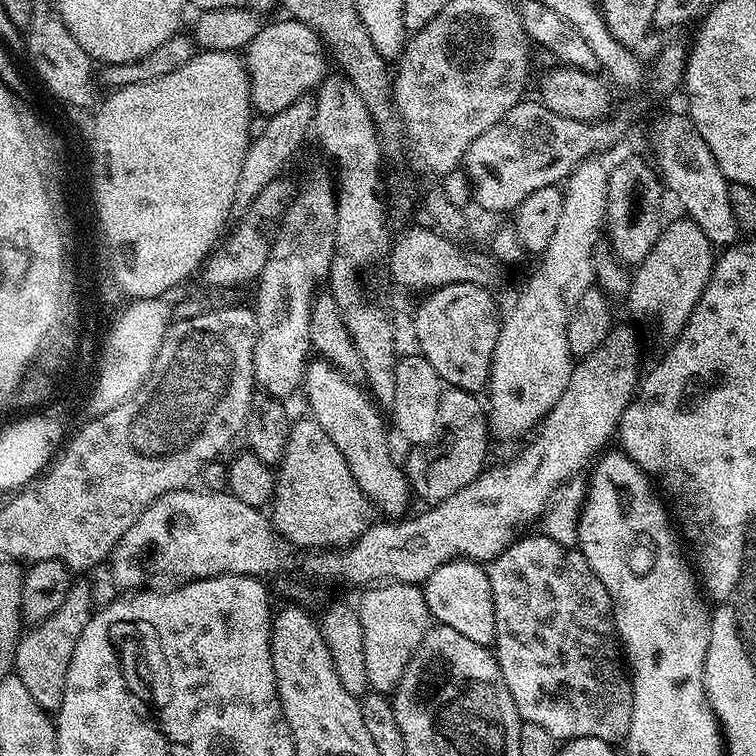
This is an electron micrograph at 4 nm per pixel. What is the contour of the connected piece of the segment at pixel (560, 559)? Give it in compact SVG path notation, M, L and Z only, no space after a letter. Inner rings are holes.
M543 534L524 536L512 541L502 554L498 554L487 565L490 578L490 590L494 598L494 618L496 619L496 642L494 655L502 670L502 678L510 690L510 698L514 698L514 706L518 710L521 721L529 720L534 726L544 727L549 734L554 734L557 742L567 742L574 738L602 738L602 742L616 746L627 741L630 734L630 718L634 714L634 698L632 682L622 659L622 648L616 634L616 617L612 614L612 599L604 583L594 574L587 558L581 554L579 547L566 546Z

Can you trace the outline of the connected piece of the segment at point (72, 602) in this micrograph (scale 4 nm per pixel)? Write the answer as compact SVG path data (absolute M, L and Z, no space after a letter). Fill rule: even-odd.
M77 579L72 589L66 594L66 602L50 614L40 624L31 625L21 635L16 647L14 675L26 686L27 692L34 697L34 702L42 706L46 713L55 713L62 702L62 694L66 690L66 670L70 670L70 658L74 658L74 646L78 646L78 638L82 630L86 630L86 622L90 622L94 611L92 604L92 588L86 581Z

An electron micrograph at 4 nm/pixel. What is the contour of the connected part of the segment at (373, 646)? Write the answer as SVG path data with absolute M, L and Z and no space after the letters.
M380 582L365 592L368 593L358 603L358 611L362 622L368 687L374 692L391 694L396 691L414 650L418 650L430 627L424 590L419 584Z

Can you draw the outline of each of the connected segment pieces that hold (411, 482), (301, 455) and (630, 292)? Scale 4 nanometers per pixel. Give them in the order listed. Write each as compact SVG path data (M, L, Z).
M445 387L442 402L438 406L438 414L443 428L442 435L434 444L425 444L411 449L406 463L406 479L408 487L429 505L450 498L450 494L458 494L462 486L470 486L474 478L485 471L484 459L488 456L488 440L490 441L490 425L485 405L480 405L481 397L474 392L461 388Z
M305 418L297 424L295 421L289 427L288 445L275 477L276 492L270 505L272 527L297 549L343 549L353 544L373 519L374 509L358 482L354 482L346 458L342 458L338 446L330 442L326 430L314 419Z
M679 219L673 224L672 221L665 223L660 229L654 250L650 250L643 263L635 267L626 289L629 310L636 316L652 316L661 334L667 338L679 336L686 326L694 306L704 293L714 263L714 246L706 234L702 234L692 220Z

